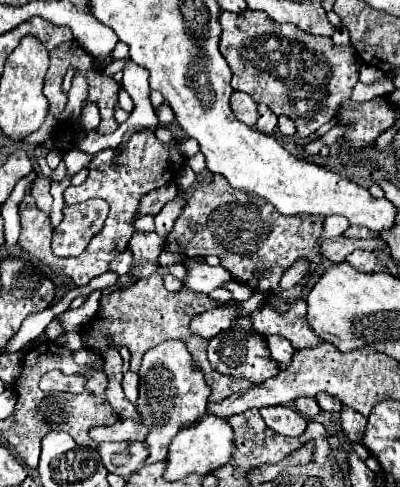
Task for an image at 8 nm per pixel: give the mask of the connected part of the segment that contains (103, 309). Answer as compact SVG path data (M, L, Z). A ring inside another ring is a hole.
M150 274L150 276L142 278L142 280L138 280L130 288L118 288L114 292L106 292L102 296L102 300L100 300L98 314L90 320L90 324L86 324L86 328L80 334L82 334L84 346L88 350L100 352L100 356L104 356L104 352L108 348L106 336L112 336L116 346L128 346L128 350L132 354L132 360L130 360L130 370L132 372L140 370L140 362L142 362L142 356L144 356L146 350L158 346L164 340L182 340L188 346L188 352L194 356L194 362L202 368L202 372L206 376L206 384L212 390L212 402L220 402L220 400L228 398L234 392L248 390L254 384L250 384L244 378L242 380L234 380L230 376L222 376L222 374L214 372L210 368L208 358L206 358L208 340L204 340L202 336L196 336L196 334L190 332L190 318L194 314L202 314L204 310L210 310L214 304L216 302L210 300L206 294L194 292L194 290L188 290L188 288L182 288L176 294L168 292L164 288L164 284L162 284L160 274ZM214 374L216 374L216 380L220 376L218 384L214 384Z

